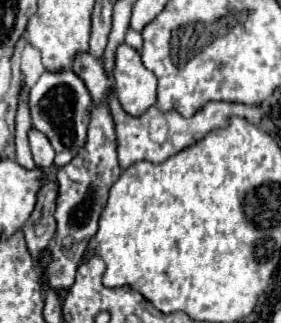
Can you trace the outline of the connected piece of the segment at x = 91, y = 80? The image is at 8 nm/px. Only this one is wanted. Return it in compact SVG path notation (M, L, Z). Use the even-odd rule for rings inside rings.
M88 52L82 54L80 58L76 58L72 70L84 80L94 102L100 102L100 98L104 98L104 90L108 90L108 86L112 86L112 80L108 80L104 76L102 62L92 62L92 58L88 58Z

